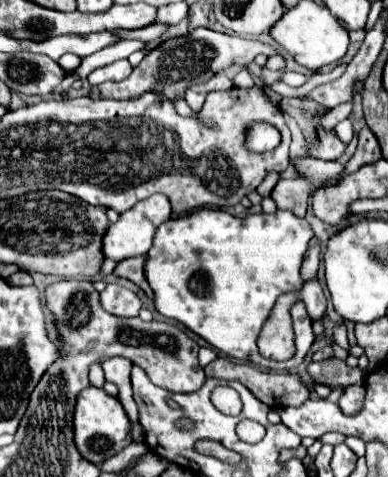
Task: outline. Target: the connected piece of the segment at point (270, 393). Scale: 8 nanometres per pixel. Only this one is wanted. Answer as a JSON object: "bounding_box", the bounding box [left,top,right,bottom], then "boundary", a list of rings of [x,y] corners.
{"bounding_box":[204,357,310,409],"boundary":[[[216,357],[210,365],[204,367],[204,373],[212,379],[242,383],[272,409],[282,405],[298,407],[310,397],[310,389],[298,379],[298,375],[260,371],[256,367],[240,365],[224,357]]]}

